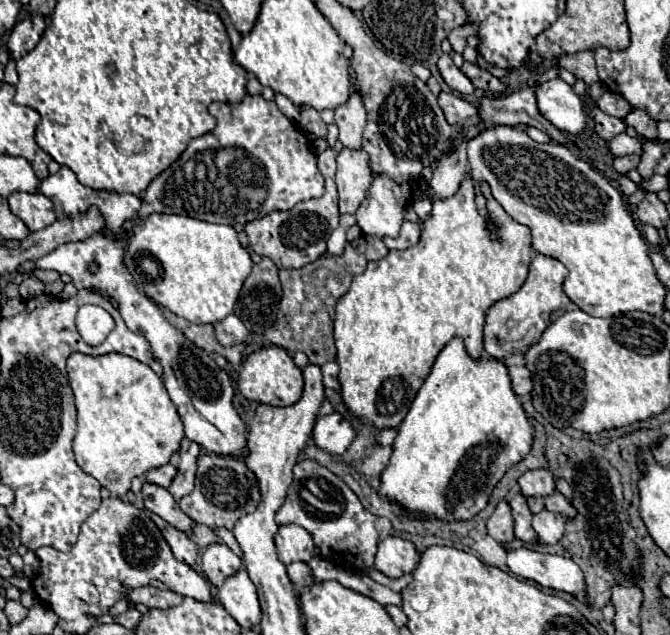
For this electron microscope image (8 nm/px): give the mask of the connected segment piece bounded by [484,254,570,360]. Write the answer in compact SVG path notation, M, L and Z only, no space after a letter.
M536 254L530 264L530 274L522 288L514 292L512 296L494 302L486 312L486 324L484 324L484 348L492 358L508 358L514 352L526 352L530 346L534 346L542 332L550 324L552 312L566 308L570 298L562 290L562 282L568 276L568 270L562 262L556 258Z

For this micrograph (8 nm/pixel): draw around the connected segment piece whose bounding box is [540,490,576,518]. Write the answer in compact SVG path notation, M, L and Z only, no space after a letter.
M556 490L556 492L552 492L550 496L544 496L542 500L540 500L540 504L544 504L548 510L552 510L552 512L560 512L562 516L566 516L566 518L574 518L576 516L576 510L572 508L572 504Z

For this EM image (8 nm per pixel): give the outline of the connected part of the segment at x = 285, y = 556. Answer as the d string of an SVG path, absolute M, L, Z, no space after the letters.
M294 524L288 526L280 526L276 536L274 536L276 548L278 548L278 558L284 564L292 564L292 562L308 562L314 554L314 542L310 538L310 534Z

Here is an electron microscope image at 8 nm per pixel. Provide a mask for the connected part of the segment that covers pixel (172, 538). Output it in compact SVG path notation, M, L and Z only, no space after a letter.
M152 514L152 520L156 522L160 532L168 540L168 544L174 552L174 558L188 564L188 566L194 566L196 560L198 560L198 544L188 534L184 534L182 530L176 530L174 526L168 526L168 522L164 522L160 516Z

